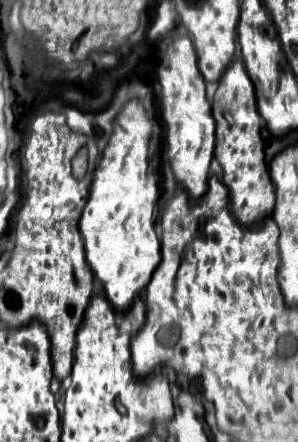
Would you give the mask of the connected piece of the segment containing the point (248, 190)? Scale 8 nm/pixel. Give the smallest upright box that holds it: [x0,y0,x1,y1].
[212,61,276,227]

